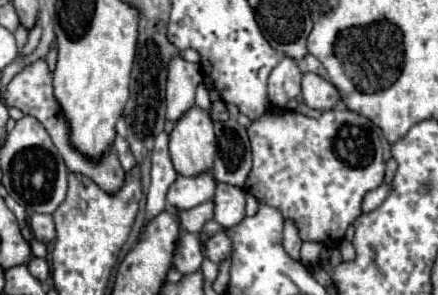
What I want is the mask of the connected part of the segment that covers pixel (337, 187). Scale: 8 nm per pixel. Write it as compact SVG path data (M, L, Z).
M330 109L318 119L310 119L296 111L264 113L258 121L252 121L248 129L252 143L254 165L246 179L246 189L270 207L276 207L284 217L298 221L302 241L322 241L326 247L336 247L346 233L346 227L362 213L362 199L368 191L376 189L384 179L386 161L390 157L390 145L382 137L382 131L366 117L350 109Z

